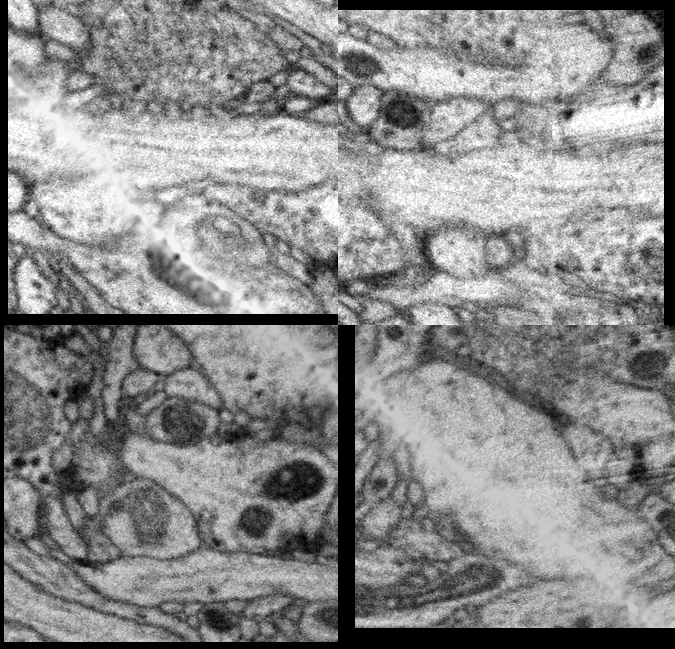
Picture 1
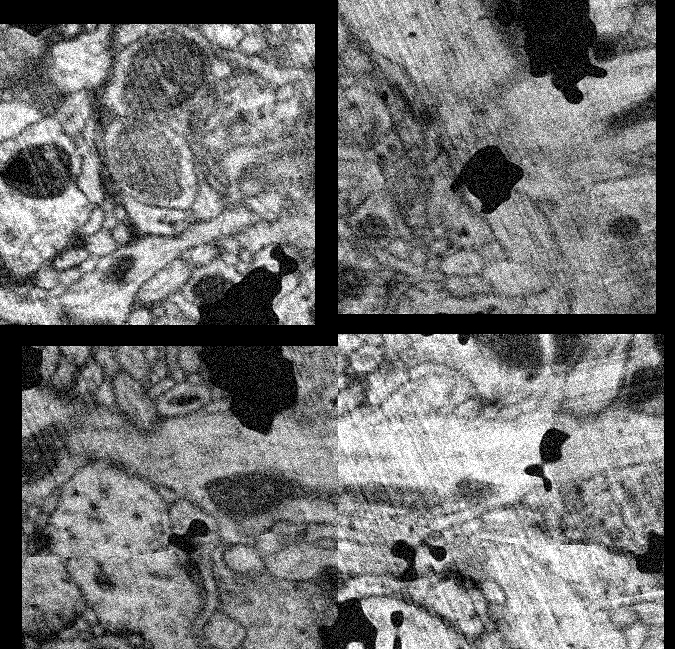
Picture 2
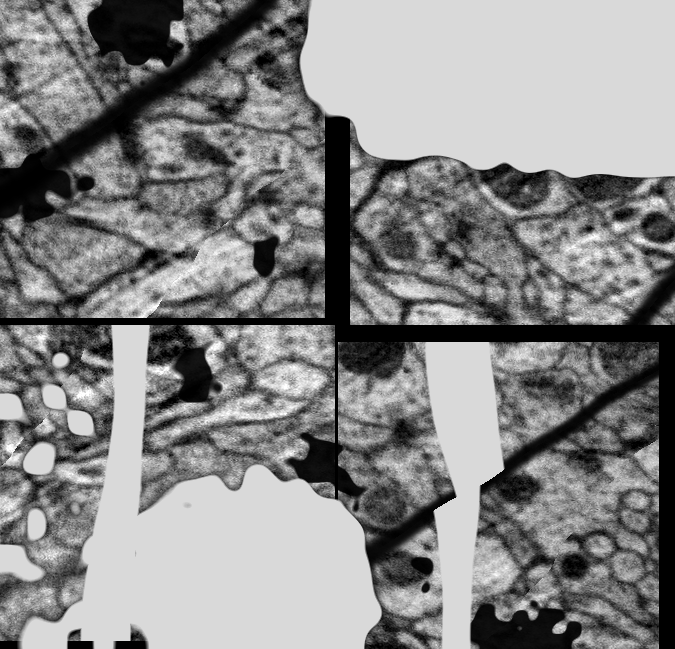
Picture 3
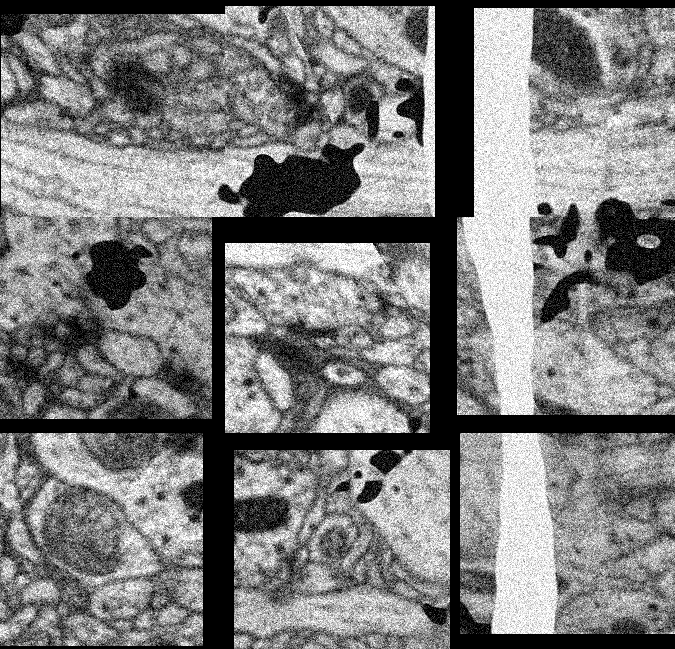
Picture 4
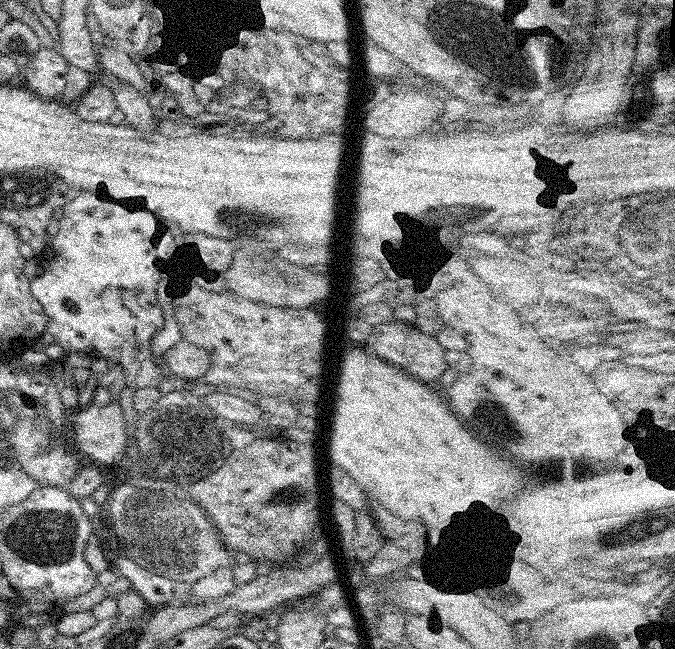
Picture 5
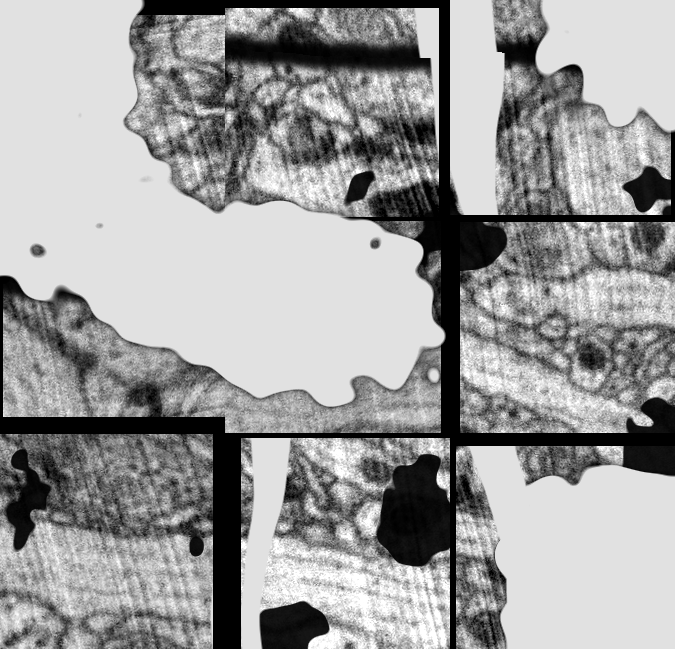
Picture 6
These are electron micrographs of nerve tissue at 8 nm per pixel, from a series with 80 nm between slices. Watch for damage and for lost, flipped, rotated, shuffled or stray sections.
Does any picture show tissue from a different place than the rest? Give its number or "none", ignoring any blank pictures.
3

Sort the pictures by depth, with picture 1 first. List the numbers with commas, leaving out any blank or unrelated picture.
1, 6, 4, 5, 2

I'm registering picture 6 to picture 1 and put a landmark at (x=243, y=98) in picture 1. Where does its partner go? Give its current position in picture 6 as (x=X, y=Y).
(x=175, y=521)

